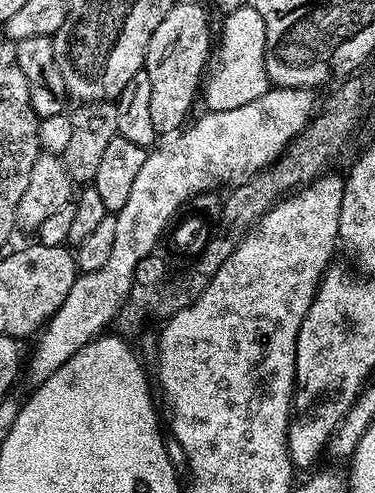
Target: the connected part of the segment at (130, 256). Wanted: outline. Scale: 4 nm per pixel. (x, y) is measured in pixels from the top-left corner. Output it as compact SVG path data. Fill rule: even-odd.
M269 87L268 92L262 94L262 98L254 98L254 102L246 102L246 106L238 106L238 110L205 111L204 116L198 117L196 121L193 119L183 131L173 135L169 139L173 139L169 144L162 145L163 143L161 143L148 152L146 162L142 162L142 170L138 170L138 175L134 178L130 199L126 201L126 206L122 206L120 212L115 213L114 247L110 249L110 258L103 264L102 270L80 272L77 275L74 286L70 286L70 294L66 294L66 302L62 302L62 306L58 306L58 310L50 317L39 335L35 337L36 346L32 357L28 360L29 385L35 386L46 382L46 378L50 378L50 374L54 374L54 370L58 370L58 366L62 366L70 358L74 358L74 354L78 354L78 350L82 350L82 346L86 346L107 329L104 327L115 316L117 319L128 302L128 295L132 292L132 281L136 275L136 267L155 253L152 251L155 250L156 243L162 240L170 218L179 208L185 207L189 201L201 194L208 194L216 190L212 188L220 188L223 184L235 186L245 177L252 176L279 160L292 140L303 131L309 120L312 119L314 109L318 104L317 97L314 98L312 95L314 92L311 88Z

